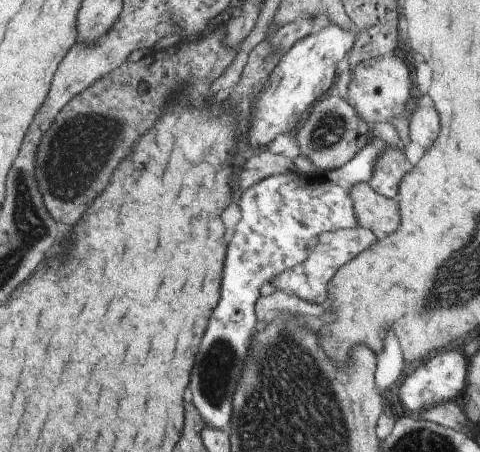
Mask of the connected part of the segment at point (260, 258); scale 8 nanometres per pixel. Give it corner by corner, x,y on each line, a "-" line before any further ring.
371,137
361,151
337,169
316,169
313,173
287,170
264,177
241,193
241,217
227,247
219,305
209,317
187,385
191,401
205,426
225,430
231,419
231,395
246,363
256,327
260,325
253,306
260,297
261,285
284,269
305,261
306,249
320,233
357,226
348,191
353,184
368,181
377,156
385,148
384,141

